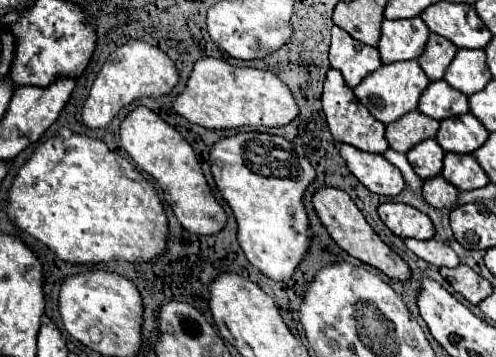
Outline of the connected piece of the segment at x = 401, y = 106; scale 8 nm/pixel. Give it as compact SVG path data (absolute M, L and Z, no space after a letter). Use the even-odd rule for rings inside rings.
M407 60L407 62L393 62L393 64L383 64L379 70L371 72L369 76L363 78L363 82L353 90L355 96L359 98L361 104L383 124L391 124L399 120L403 114L411 112L417 108L419 96L429 84L429 78L417 64L417 60Z

